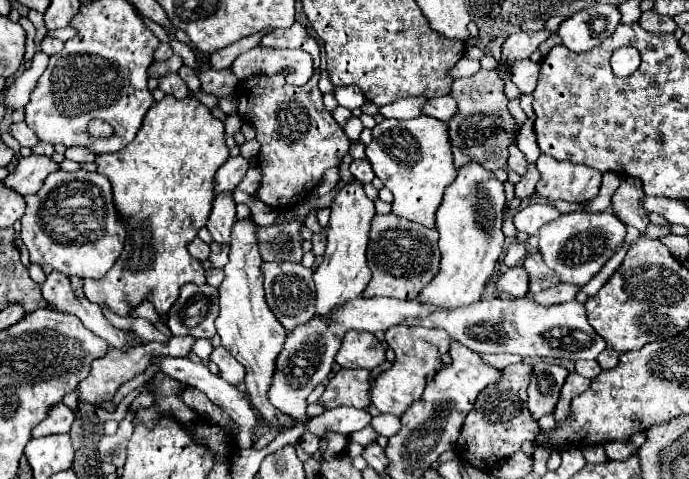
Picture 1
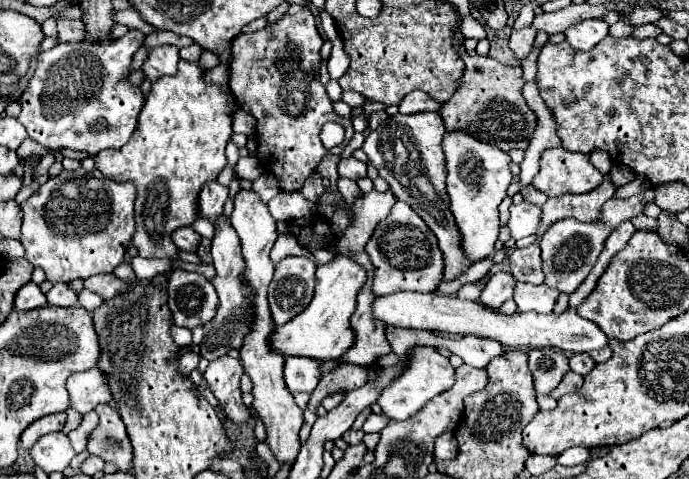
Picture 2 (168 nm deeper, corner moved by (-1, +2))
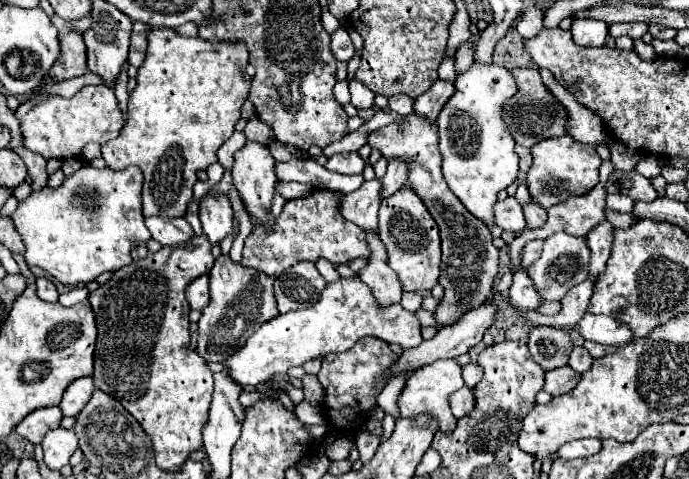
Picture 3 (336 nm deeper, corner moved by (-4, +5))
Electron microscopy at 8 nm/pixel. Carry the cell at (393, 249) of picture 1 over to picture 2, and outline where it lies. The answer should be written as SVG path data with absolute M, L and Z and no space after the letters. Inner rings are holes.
M397 201L389 217L377 225L371 241L367 243L367 253L375 265L373 293L377 295L391 295L399 291L433 293L441 283L443 255L437 247L437 237L405 201Z

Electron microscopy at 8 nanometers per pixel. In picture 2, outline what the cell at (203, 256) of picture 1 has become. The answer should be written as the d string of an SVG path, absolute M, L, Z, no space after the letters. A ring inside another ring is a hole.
M181 227L173 231L173 243L181 251L195 251L197 245L201 243L201 235L193 233L193 227Z

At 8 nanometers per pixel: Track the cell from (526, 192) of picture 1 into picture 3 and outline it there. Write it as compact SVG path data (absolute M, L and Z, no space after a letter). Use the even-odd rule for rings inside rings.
M528 200L528 204L524 206L524 216L528 218L528 226L530 228L538 228L544 224L544 218L546 218L546 210L534 202L534 200Z

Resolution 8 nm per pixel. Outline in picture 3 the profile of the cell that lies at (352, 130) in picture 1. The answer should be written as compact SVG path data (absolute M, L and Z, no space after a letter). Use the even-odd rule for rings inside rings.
M346 80L336 82L336 86L334 86L334 98L336 98L342 106L350 104L350 90L348 90L348 82L346 82Z

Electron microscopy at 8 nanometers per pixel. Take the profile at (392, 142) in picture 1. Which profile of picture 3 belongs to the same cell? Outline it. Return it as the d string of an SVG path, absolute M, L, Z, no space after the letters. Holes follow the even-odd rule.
M408 114L402 118L402 122L394 122L374 130L368 136L368 144L380 150L384 158L400 158L408 162L408 186L416 190L416 194L428 206L428 212L432 214L434 222L440 228L440 238L442 238L440 284L444 286L446 294L434 318L438 326L446 326L448 322L460 318L464 310L470 310L472 306L480 306L480 302L486 302L488 296L492 296L494 276L498 274L498 248L492 244L490 228L484 226L484 222L480 222L472 214L468 214L462 202L450 192L440 170L442 156L438 150L438 130L436 124L428 122L428 118L422 118L418 114Z

